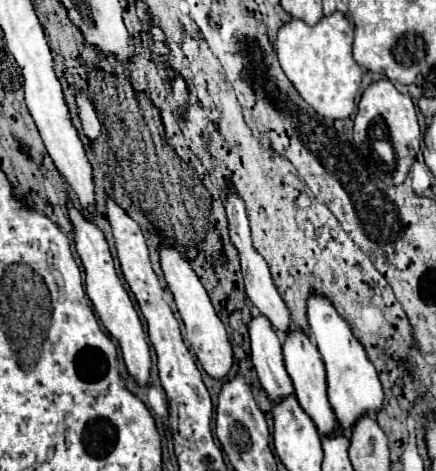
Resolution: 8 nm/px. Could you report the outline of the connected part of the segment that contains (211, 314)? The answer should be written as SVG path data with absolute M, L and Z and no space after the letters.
M163 246L161 248L161 268L163 268L163 274L165 274L167 286L175 296L177 310L179 310L181 320L185 324L187 342L191 344L197 360L201 362L203 370L211 378L223 378L229 372L231 364L233 364L233 350L231 350L231 342L229 342L229 336L225 332L225 326L219 320L217 312L213 310L213 304L209 300L207 290L201 286L197 274L191 270L187 260L181 258L179 250L173 248L173 246Z

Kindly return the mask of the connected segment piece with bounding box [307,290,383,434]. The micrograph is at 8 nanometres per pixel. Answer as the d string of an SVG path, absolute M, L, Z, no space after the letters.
M311 290L307 298L307 324L325 364L329 404L337 420L343 424L343 428L347 428L349 434L351 424L355 424L355 416L363 416L363 412L377 412L383 404L383 388L377 378L375 366L367 358L363 344L353 336L349 324L335 310L333 302L315 290Z

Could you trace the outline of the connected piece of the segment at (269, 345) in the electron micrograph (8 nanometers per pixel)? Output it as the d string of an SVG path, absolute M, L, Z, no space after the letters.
M263 314L251 316L249 340L251 340L251 362L269 398L275 402L279 400L279 396L287 396L287 392L293 392L291 378L287 376L283 364L281 342L271 322Z

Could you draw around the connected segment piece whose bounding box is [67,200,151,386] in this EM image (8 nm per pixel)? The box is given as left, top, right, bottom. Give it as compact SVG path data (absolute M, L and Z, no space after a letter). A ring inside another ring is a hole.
M67 200L67 212L69 212L69 220L73 224L73 238L75 238L75 250L83 262L85 268L85 292L89 296L89 300L93 302L93 308L101 320L101 324L105 326L105 330L111 334L111 338L115 338L121 346L121 356L123 362L127 366L129 376L135 380L135 384L139 386L147 386L149 382L149 368L151 368L151 358L149 358L149 346L145 340L145 332L141 326L141 320L135 312L135 306L129 298L129 294L125 292L115 266L113 266L113 258L109 252L109 244L103 236L103 232L91 222L87 220L79 208L75 208L73 200Z

